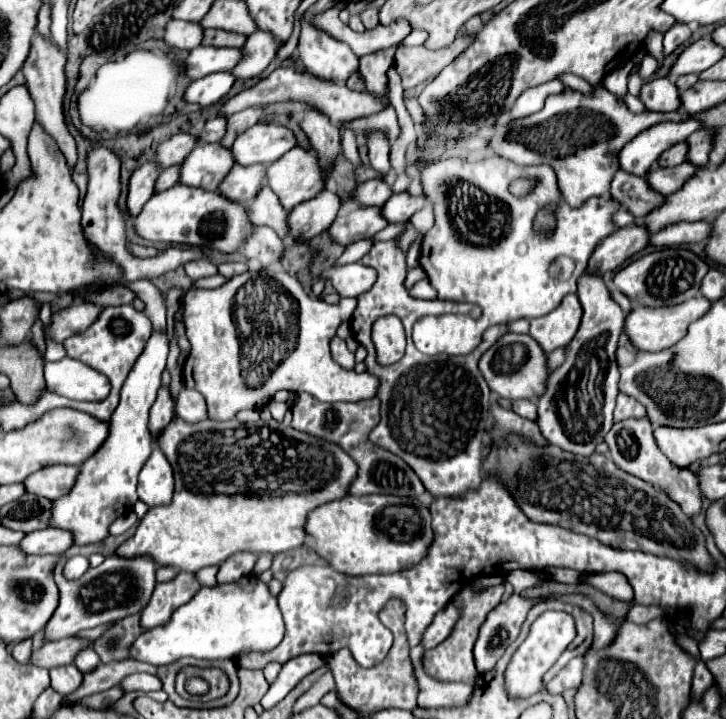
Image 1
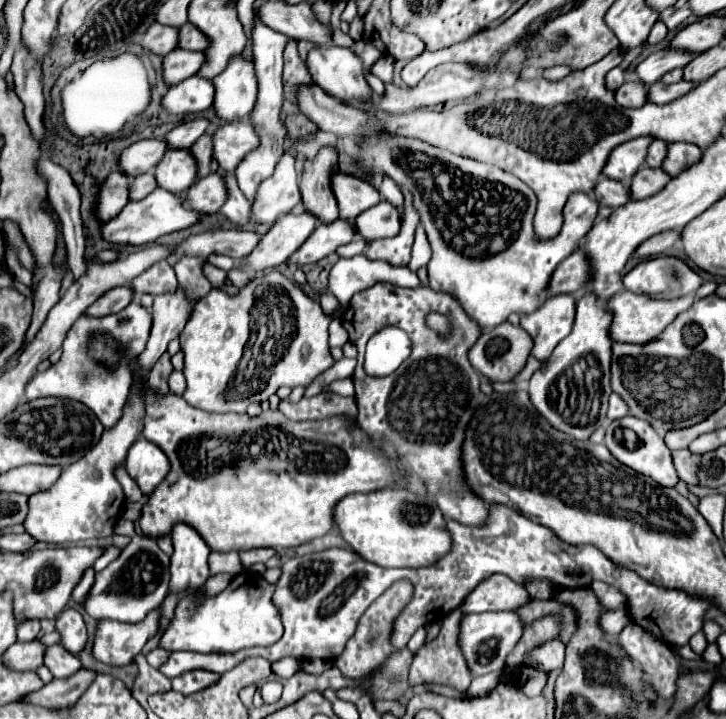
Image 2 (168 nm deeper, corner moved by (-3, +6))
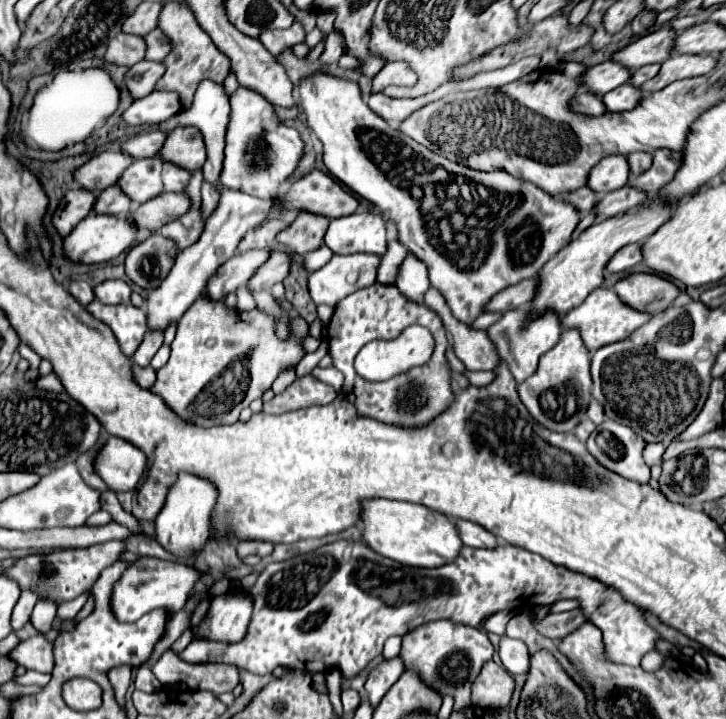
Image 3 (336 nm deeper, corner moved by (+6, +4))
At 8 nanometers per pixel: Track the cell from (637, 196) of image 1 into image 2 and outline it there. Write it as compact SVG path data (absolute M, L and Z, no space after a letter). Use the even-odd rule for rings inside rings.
M603 178L595 186L595 198L597 198L597 202L603 202L609 208L619 208L619 206L623 206L625 202L631 200L631 194L629 194L629 188L623 182Z

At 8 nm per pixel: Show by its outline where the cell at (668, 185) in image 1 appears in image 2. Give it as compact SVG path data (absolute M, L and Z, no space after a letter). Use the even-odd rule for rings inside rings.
M643 166L643 168L633 176L633 182L631 182L631 186L629 186L631 198L633 198L633 200L649 198L649 196L657 194L669 180L671 180L671 178L669 178L669 174L665 174L665 170Z

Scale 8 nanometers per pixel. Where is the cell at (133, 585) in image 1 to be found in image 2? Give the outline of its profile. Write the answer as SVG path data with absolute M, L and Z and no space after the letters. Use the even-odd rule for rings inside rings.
M133 536L131 542L121 550L121 554L101 572L95 574L95 584L91 586L83 608L95 620L117 620L117 622L139 622L151 610L155 610L167 596L169 588L169 556L157 546L157 540Z

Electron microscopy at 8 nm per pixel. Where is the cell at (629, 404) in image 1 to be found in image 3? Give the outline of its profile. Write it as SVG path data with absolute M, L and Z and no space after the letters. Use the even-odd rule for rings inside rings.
M590 400L586 416L588 416L594 424L600 424L600 422L604 420L604 408L602 408L602 404L600 404L600 402L596 402L596 400Z

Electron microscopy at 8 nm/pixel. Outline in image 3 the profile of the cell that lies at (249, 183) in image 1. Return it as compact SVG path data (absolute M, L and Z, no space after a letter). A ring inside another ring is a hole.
M160 194L154 200L140 204L130 212L132 224L142 232L156 232L166 222L186 214L190 208L190 200L186 194Z

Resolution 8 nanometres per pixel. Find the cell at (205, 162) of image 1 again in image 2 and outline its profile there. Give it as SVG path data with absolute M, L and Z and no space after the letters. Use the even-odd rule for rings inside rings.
M167 150L163 160L157 164L155 178L159 188L181 194L197 182L197 160L189 150Z

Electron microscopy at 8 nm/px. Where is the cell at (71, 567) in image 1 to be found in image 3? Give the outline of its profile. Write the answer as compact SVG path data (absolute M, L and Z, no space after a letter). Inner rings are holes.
M88 592L82 594L82 596L78 596L78 598L74 598L72 602L62 602L62 604L58 606L58 616L60 616L62 620L72 620L72 618L82 610L82 606L86 604L86 598L88 598Z

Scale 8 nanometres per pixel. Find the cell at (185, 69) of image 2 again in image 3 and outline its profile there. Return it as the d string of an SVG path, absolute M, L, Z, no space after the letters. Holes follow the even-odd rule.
M142 60L140 64L134 64L132 68L128 68L128 72L124 76L128 94L132 98L148 96L154 90L154 84L160 80L162 74L164 74L164 66L160 62Z

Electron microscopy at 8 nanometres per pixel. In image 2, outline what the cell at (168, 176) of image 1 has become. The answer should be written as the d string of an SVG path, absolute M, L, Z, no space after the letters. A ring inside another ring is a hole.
M141 174L141 176L133 178L131 188L129 188L129 196L131 196L131 200L143 200L155 188L157 188L157 180L153 178L153 174Z

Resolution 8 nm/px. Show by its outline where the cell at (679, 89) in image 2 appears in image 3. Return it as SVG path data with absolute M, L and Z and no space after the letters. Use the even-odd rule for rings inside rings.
M622 84L620 88L616 88L612 92L606 92L602 96L606 112L630 110L630 108L634 108L638 104L640 98L642 98L642 92L636 86L630 86L630 84Z

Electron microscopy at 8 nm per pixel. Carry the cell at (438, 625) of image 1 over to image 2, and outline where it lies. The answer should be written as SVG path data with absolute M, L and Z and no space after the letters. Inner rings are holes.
M421 628L421 630L417 630L417 632L411 636L407 648L409 648L411 652L417 652L421 646L425 646L425 640L427 640L427 630Z

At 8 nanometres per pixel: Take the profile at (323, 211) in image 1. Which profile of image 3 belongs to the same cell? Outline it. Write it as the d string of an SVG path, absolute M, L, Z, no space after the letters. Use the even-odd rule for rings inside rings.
M270 248L250 250L232 256L216 270L212 280L208 280L204 288L204 296L210 300L224 300L226 294L236 292L240 286L244 286L250 280L250 276L256 272L256 268L266 262L268 256L270 256Z

